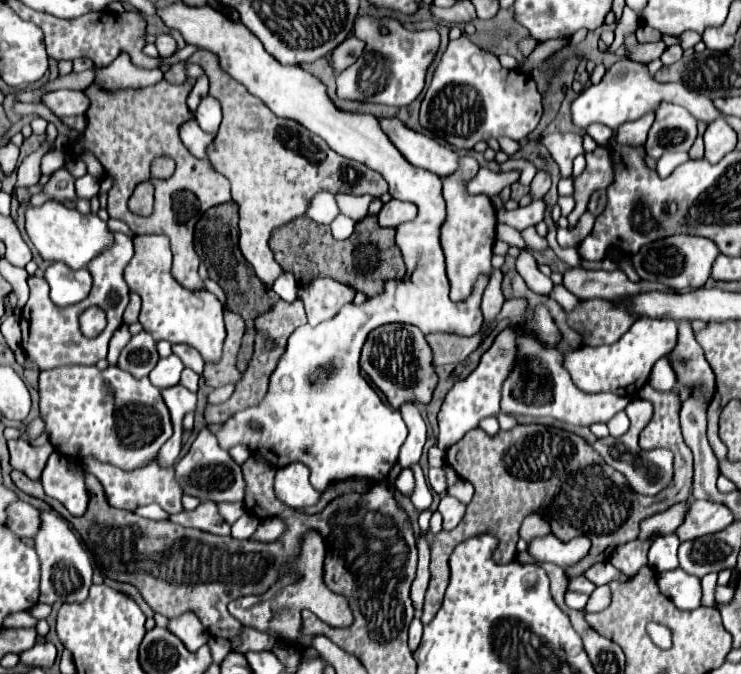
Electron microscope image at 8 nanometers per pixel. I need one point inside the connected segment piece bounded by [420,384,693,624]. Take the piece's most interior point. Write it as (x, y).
(533, 467)

